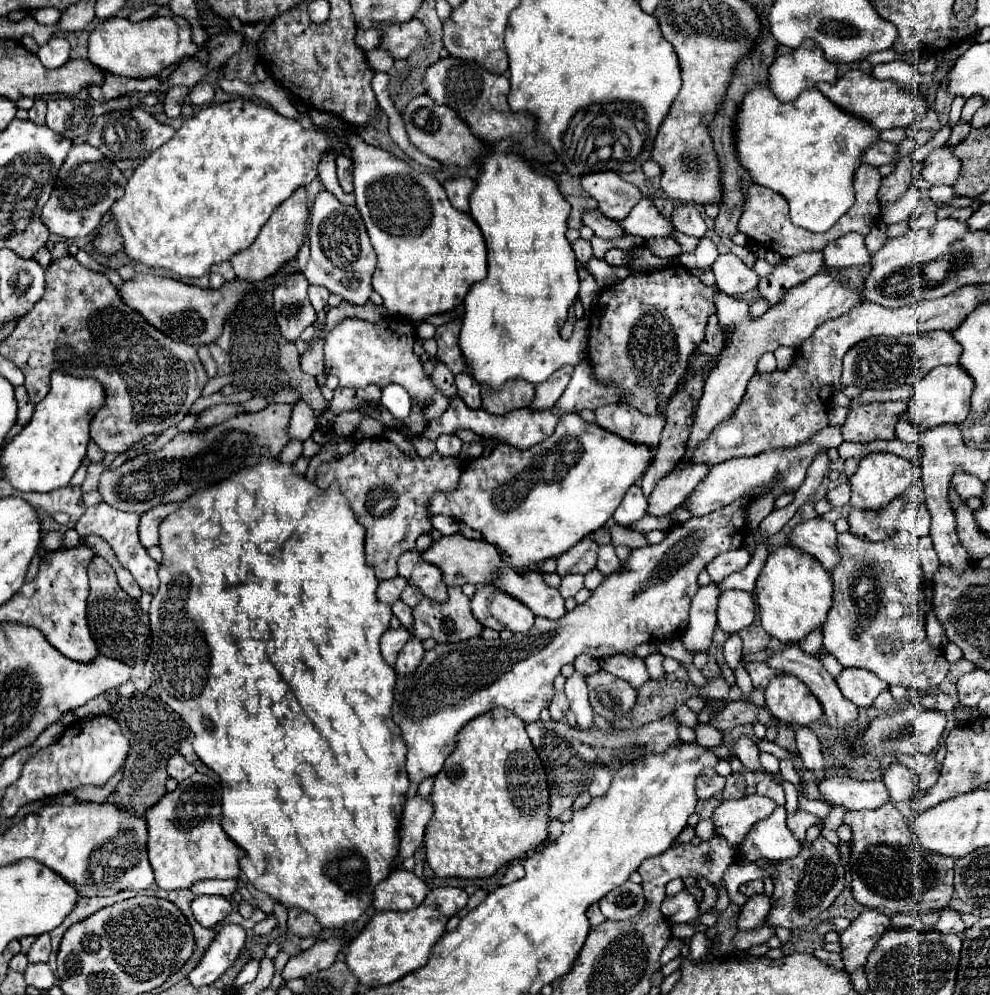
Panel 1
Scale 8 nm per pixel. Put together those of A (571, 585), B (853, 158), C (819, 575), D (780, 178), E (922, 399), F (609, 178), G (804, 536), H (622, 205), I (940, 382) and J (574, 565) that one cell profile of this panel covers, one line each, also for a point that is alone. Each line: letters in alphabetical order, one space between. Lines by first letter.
A
B D
C
E I
F H
G
J

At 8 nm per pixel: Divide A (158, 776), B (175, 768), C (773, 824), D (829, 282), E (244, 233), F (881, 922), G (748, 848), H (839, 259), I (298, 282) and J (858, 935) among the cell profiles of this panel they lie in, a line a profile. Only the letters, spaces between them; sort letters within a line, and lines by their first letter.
A
B
C G
D
E
F J
H
I

